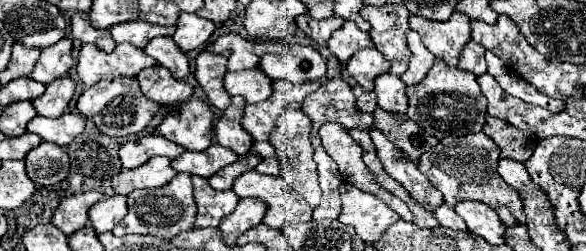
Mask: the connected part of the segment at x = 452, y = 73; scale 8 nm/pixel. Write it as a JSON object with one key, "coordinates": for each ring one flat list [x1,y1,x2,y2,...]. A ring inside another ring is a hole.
{"coordinates":[[441,58,435,60,433,68,419,84,407,86,407,96,409,96,407,116,413,118,437,140,443,140,445,136,463,136,471,132,481,132,485,126,487,98,483,96,479,84,475,82,475,76,461,68,445,66]]}

